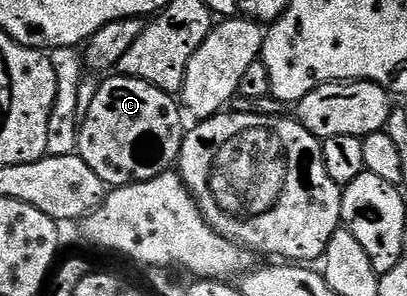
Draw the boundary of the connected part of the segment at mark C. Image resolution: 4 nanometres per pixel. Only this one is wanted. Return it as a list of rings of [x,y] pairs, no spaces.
[[[118,74],[108,75],[106,79],[100,83],[96,98],[93,99],[93,102],[89,102],[89,110],[82,113],[81,123],[78,125],[77,154],[86,162],[89,170],[93,170],[93,174],[97,174],[97,178],[103,180],[104,185],[118,186],[121,184],[138,184],[141,180],[152,180],[161,174],[172,171],[179,163],[179,155],[181,154],[181,146],[183,145],[183,137],[185,135],[185,123],[183,124],[182,115],[184,116],[184,113],[181,111],[180,101],[176,99],[172,93],[163,92],[157,86],[153,86],[149,82],[138,80],[132,76],[121,76]]]

